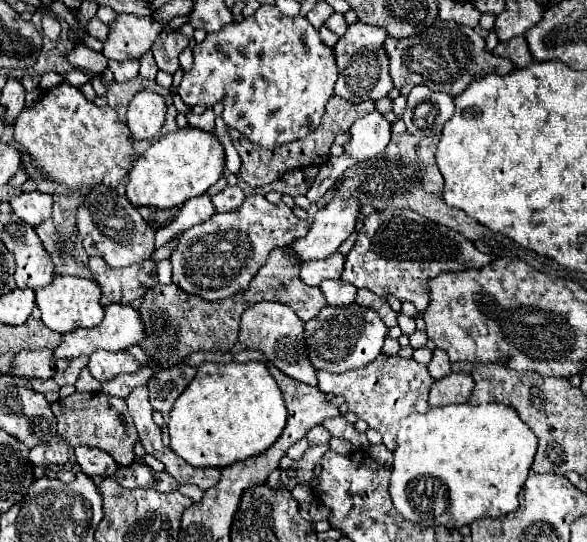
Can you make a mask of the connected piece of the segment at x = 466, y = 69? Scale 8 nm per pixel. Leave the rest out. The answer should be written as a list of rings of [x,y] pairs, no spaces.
[[[437,20],[437,24],[429,26],[419,36],[401,40],[387,38],[385,52],[389,56],[389,76],[403,96],[407,96],[417,84],[425,84],[427,88],[457,96],[473,80],[479,80],[487,74],[505,76],[515,70],[513,62],[509,62],[507,58],[497,58],[485,50],[485,40],[477,32],[477,28],[467,28],[457,22],[443,20]]]

